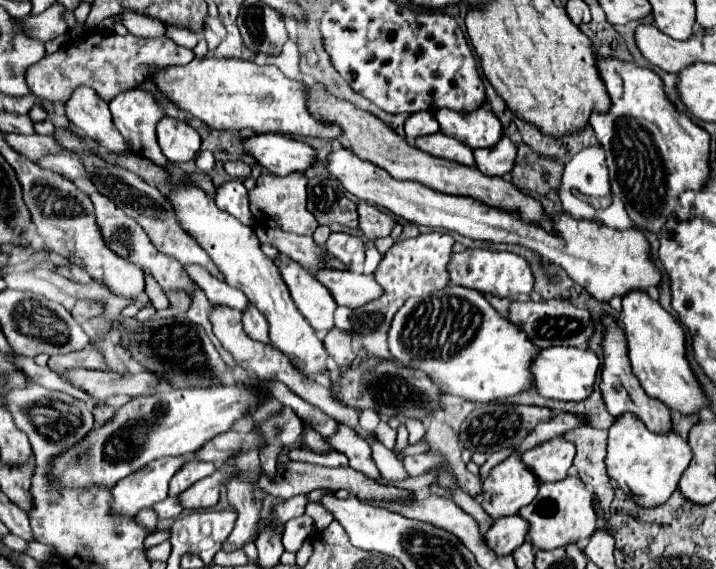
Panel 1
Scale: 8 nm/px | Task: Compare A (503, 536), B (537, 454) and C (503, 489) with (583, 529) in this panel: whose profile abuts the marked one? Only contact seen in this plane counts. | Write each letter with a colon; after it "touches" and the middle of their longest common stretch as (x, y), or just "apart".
A: touches (526, 522)
B: touches (555, 481)
C: touches (531, 500)

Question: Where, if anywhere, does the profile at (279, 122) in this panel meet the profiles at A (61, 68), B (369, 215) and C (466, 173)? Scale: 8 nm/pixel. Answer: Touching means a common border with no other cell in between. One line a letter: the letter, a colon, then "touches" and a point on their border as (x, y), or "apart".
A: touches (171, 66)
B: apart
C: touches (318, 119)

